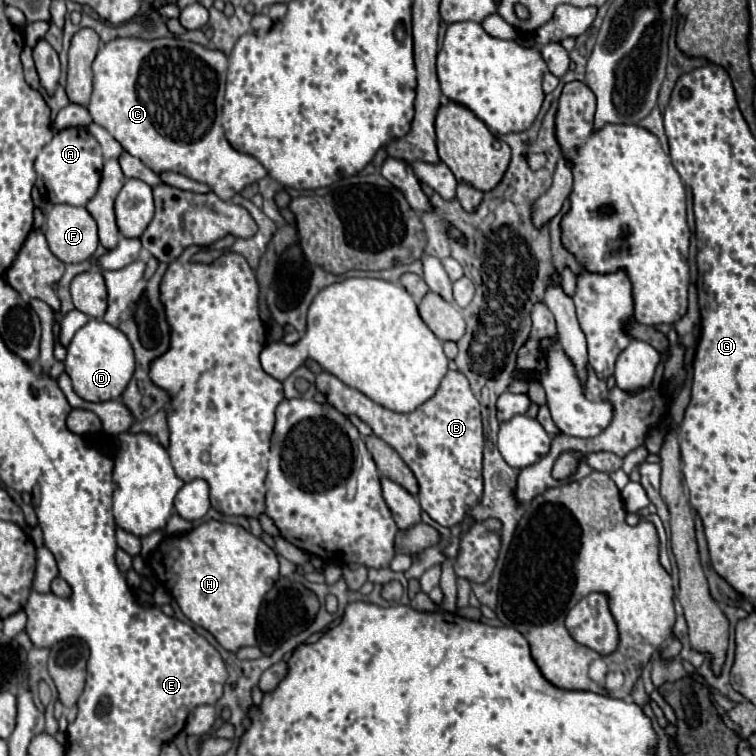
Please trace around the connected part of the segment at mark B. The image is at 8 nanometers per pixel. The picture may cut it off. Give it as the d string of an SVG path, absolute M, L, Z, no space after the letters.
M322 371L316 375L316 387L320 393L328 397L328 405L336 407L340 413L356 413L364 423L368 423L376 437L384 439L396 453L404 459L418 481L418 503L422 511L430 515L442 527L454 527L464 521L466 513L482 501L482 449L484 449L484 435L482 435L482 419L480 419L480 405L468 385L468 379L460 371L448 371L442 379L440 389L432 399L420 405L412 413L394 413L374 401L370 401L360 391L344 385L338 377Z

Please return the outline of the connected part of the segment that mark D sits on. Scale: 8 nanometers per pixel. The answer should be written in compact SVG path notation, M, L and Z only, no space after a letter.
M90 319L80 327L68 345L66 373L72 379L76 393L86 401L110 401L124 393L134 373L134 353L128 337L104 319Z

